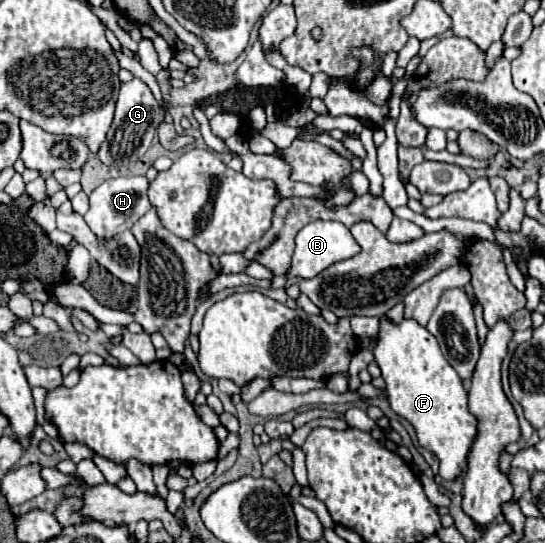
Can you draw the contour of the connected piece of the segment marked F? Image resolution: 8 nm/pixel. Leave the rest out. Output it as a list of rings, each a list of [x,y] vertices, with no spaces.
[[[381,316],[379,322],[381,326],[373,356],[387,384],[387,400],[393,412],[411,422],[419,444],[439,458],[439,474],[445,480],[453,480],[463,472],[477,430],[477,420],[467,410],[463,382],[443,358],[435,336],[417,320],[403,318],[397,324],[391,318]]]

